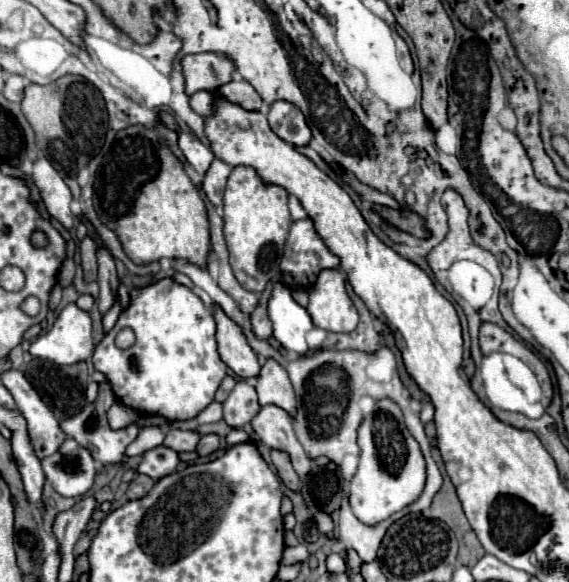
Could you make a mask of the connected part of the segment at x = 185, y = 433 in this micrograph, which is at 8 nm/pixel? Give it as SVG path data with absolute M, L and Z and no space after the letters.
M168 430L164 438L164 446L172 448L174 452L192 452L196 450L200 434L192 430Z

